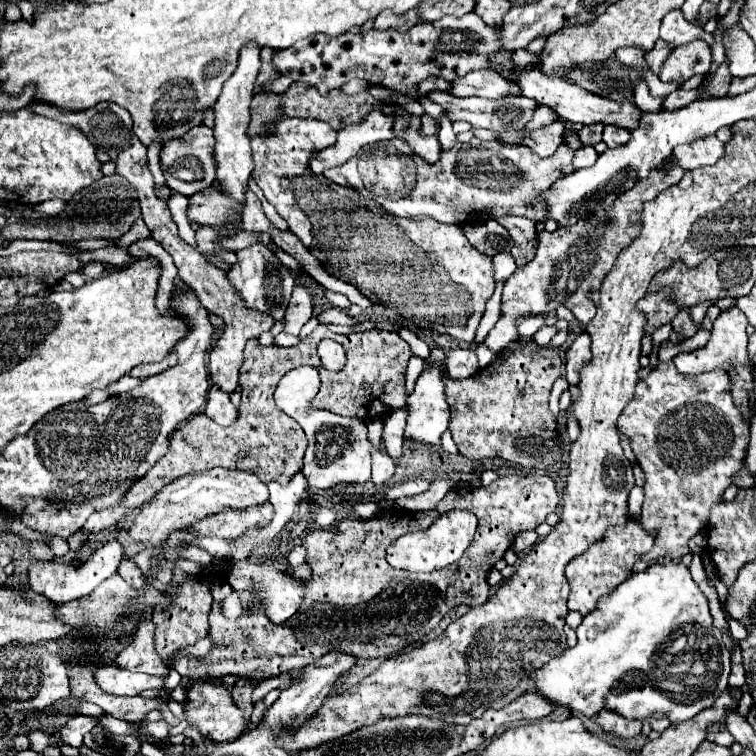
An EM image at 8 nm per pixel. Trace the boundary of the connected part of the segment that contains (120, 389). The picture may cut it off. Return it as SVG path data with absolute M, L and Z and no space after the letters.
M124 375L124 377L120 377L114 385L110 385L110 387L108 387L108 391L110 391L110 393L124 393L124 391L130 391L130 389L134 389L141 383L142 381L138 378Z

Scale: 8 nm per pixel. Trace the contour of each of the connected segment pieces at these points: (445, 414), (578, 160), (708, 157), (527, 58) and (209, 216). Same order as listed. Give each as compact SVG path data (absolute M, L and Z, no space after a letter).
M430 351L432 357L426 359L426 365L416 381L414 393L408 397L408 425L404 431L404 437L424 441L430 445L438 445L442 433L448 429L450 421L450 405L446 403L446 391L444 391L444 363L446 355L442 351Z
M580 147L574 155L572 165L576 169L584 169L584 167L592 167L596 163L596 159L598 159L598 153L596 153L594 147Z
M714 135L706 139L698 139L698 143L678 145L672 153L672 161L682 169L694 169L704 165L714 165L724 155L724 143L718 141Z
M526 48L516 50L512 55L512 62L515 66L524 67L528 64L540 62L540 55L530 53Z
M206 187L188 197L188 219L196 225L222 223L222 219L230 219L232 207L234 203L230 203L218 187Z

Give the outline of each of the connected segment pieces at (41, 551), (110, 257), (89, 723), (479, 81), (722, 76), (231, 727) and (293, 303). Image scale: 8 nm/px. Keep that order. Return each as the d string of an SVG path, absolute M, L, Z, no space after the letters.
M28 541L28 549L30 549L32 557L38 559L38 561L50 561L54 557L50 553L50 549L44 543L40 543L40 541Z
M105 247L98 250L87 250L76 254L77 259L83 264L89 261L112 263L112 265L128 265L134 261L134 257L128 255L128 247Z
M74 715L68 719L68 723L62 727L62 743L72 745L72 747L80 747L82 739L88 731L92 731L96 727L98 719L92 715Z
M478 69L478 71L466 73L464 77L454 79L450 83L448 93L454 97L478 95L486 99L500 99L508 95L520 95L520 89L510 87L510 83L506 83L506 79L492 69Z
M728 57L724 59L724 63L714 71L704 75L700 87L696 87L696 91L700 93L700 99L718 99L718 97L726 97L728 95L728 87L730 87L732 75L728 71Z
M204 679L204 681L196 681L186 695L186 719L190 725L196 725L198 731L214 741L226 741L226 739L234 739L238 735L242 735L244 731L252 729L254 725L244 719L242 711L230 701L230 693L218 683L218 679Z
M294 285L294 293L290 297L290 307L286 309L284 332L299 335L302 325L311 318L313 303L310 295L302 285Z

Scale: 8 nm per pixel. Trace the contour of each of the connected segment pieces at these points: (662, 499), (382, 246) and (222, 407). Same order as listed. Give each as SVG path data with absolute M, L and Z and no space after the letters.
M658 361L658 365L636 385L636 395L624 407L618 419L618 433L628 437L638 465L646 475L642 527L654 531L654 547L642 559L652 561L666 557L678 561L690 553L688 541L708 525L712 505L722 501L722 493L732 485L732 477L744 467L746 449L750 443L750 423L732 401L730 377L722 369L700 375L682 375L672 361Z
M280 111L278 121L266 123L264 127L270 135L252 137L252 159L256 165L252 179L264 191L264 197L276 205L276 209L278 205L286 205L280 207L280 213L288 221L290 231L308 247L324 269L358 287L372 303L398 307L400 315L418 327L448 325L450 335L472 343L476 327L484 315L484 305L496 287L492 277L492 259L472 247L458 225L446 225L434 217L424 217L422 221L396 217L354 189L336 185L324 175L314 175L309 168L312 153L334 144L337 138L337 132L328 123L316 119L296 119Z
M210 387L208 391L208 403L206 403L206 409L204 413L214 419L218 425L230 425L234 423L238 411L234 405L230 405L230 397L228 393L224 393L220 387Z

